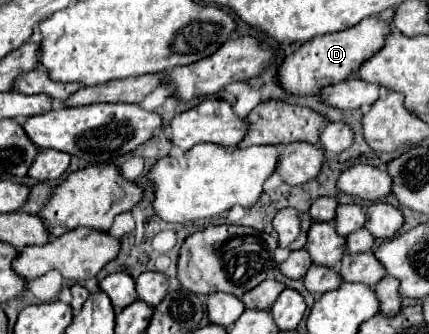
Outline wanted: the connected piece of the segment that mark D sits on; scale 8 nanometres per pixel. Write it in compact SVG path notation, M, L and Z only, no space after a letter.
M366 18L364 22L352 26L352 30L342 30L340 34L324 34L320 38L314 38L312 42L302 44L288 56L284 56L280 68L276 70L278 84L288 94L300 94L300 96L314 96L320 92L320 88L336 84L346 80L362 62L364 58L370 58L384 46L384 36L388 34L388 24L380 18Z

